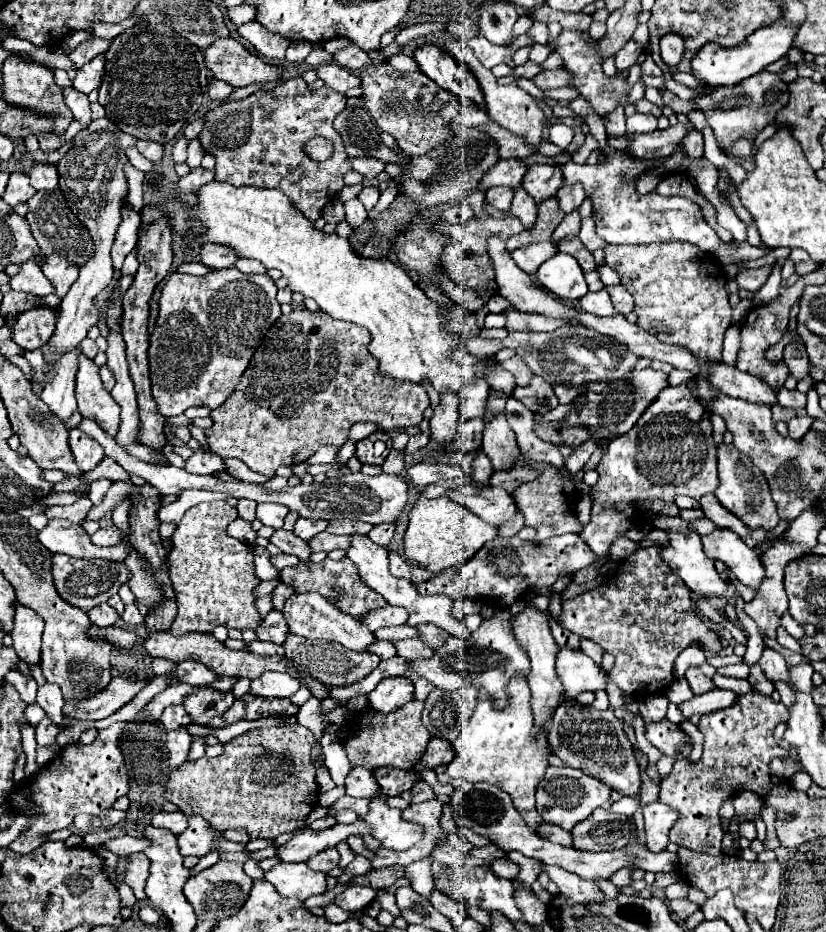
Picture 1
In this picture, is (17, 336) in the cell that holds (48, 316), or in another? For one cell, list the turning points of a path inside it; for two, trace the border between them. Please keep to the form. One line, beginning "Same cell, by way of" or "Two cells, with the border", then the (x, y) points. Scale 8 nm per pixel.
Same cell, by way of (36, 320), (32, 328)

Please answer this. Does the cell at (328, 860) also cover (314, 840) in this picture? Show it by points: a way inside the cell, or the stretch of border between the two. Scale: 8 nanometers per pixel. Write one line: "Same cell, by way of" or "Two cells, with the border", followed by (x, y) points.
Two cells, with the border (306, 862), (308, 861), (308, 859), (310, 859), (310, 857), (316, 856), (316, 853), (324, 852), (326, 849), (336, 848)

